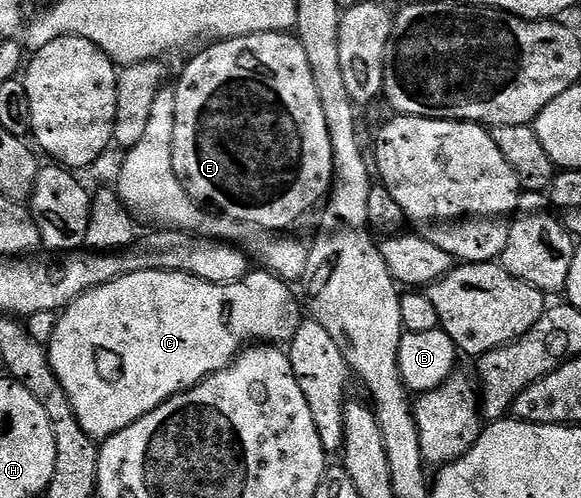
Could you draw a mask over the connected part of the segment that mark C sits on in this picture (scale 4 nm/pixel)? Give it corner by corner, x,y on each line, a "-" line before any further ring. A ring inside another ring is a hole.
139,271
135,275
123,275
123,279
115,279
111,283
100,285
79,295
79,299
75,299
67,308
60,310
55,335
47,346
49,362
59,383
63,383
63,391
67,391
67,399
75,411
75,419
79,419
79,427
83,427
83,431
87,431
87,435
91,435
94,441
98,443
106,441
111,435
131,427
131,423
143,419
143,415
155,411
155,407
162,405
169,397
193,389
209,374
226,369
242,348
250,343
288,343
292,341
295,331
299,331
303,320
303,305
302,302
301,305
297,302
296,295
289,289
292,288
286,282
268,271
250,271
242,281
237,281
233,285
207,283
203,279
195,279
191,275
171,271

